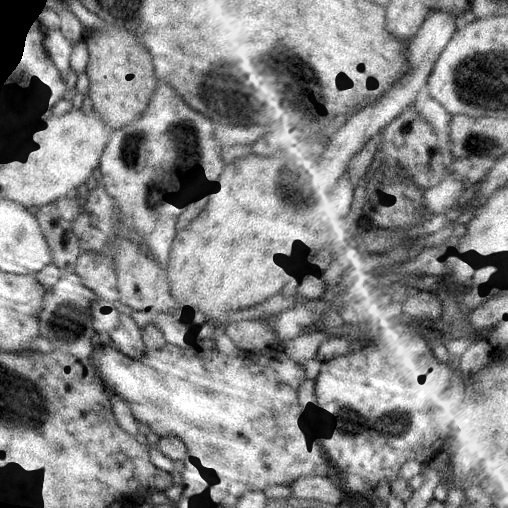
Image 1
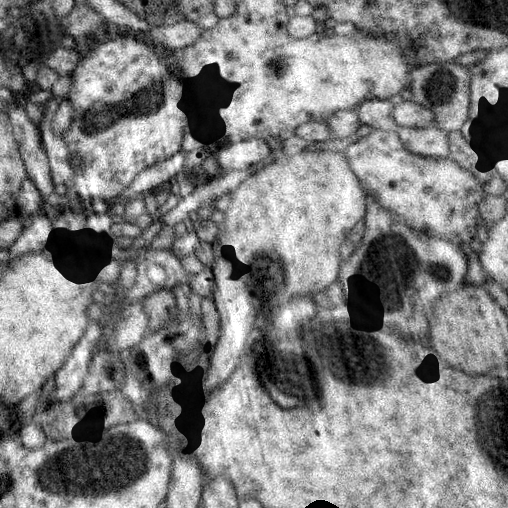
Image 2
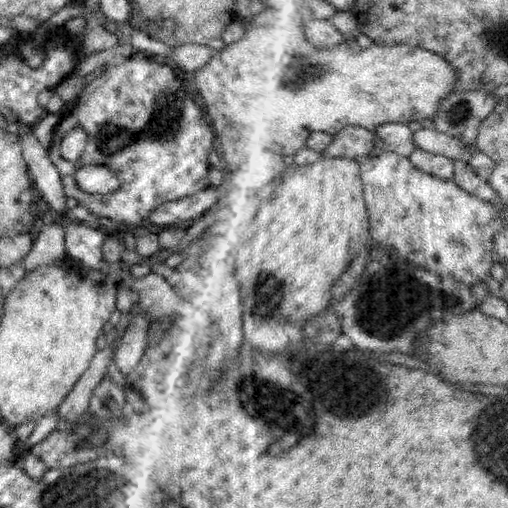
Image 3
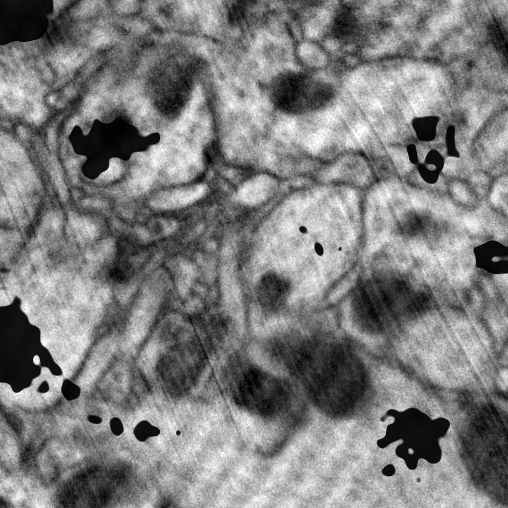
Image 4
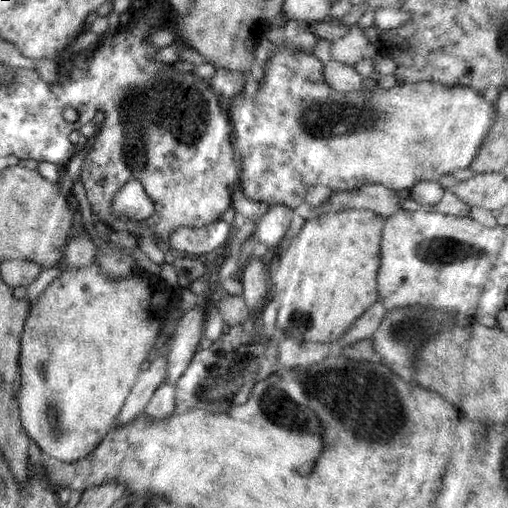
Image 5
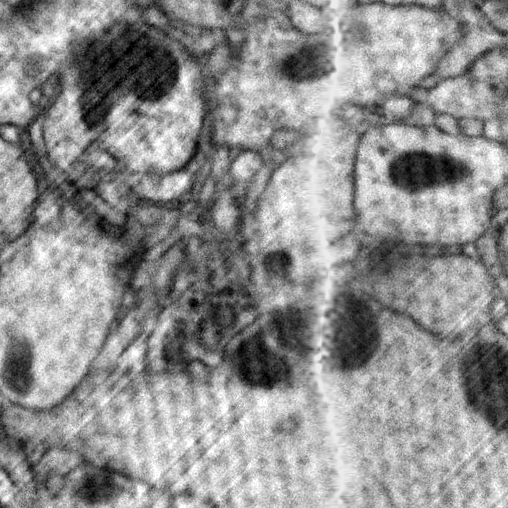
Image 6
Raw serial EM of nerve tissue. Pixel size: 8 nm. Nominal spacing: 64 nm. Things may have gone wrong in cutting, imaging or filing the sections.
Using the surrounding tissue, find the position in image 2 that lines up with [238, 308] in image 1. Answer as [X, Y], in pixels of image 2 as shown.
[267, 170]

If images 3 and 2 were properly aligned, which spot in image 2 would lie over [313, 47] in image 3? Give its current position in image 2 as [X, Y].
[299, 40]

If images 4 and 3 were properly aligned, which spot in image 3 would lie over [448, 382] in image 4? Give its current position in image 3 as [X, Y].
[465, 375]

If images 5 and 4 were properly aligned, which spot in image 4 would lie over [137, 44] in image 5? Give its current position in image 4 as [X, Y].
[124, 9]

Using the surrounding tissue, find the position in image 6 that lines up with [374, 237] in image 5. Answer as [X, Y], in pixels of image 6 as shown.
[347, 158]

